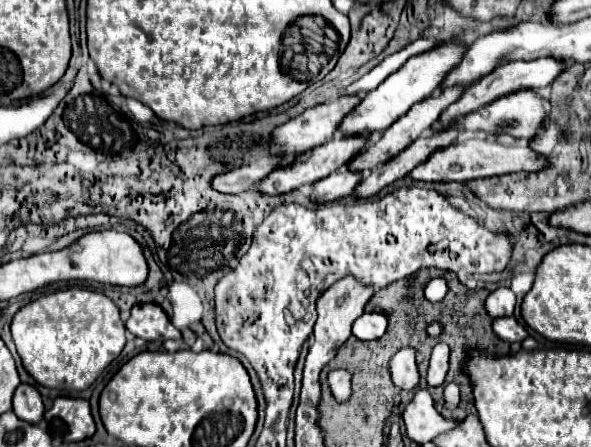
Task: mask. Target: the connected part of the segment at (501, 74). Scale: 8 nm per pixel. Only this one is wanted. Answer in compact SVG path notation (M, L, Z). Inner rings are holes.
M537 58L537 60L531 60L531 62L509 62L509 64L501 64L491 74L483 76L477 84L471 84L469 88L465 88L465 92L461 94L461 100L457 100L457 104L451 104L447 108L447 112L443 112L439 116L439 122L437 122L439 126L435 128L435 132L441 130L441 128L447 128L449 124L453 124L453 120L459 120L461 116L465 116L465 112L475 112L477 108L483 108L485 104L491 104L493 100L499 100L501 96L509 96L509 92L517 92L521 88L533 88L533 90L545 88L567 66L569 64L559 62L559 60L551 60L551 58Z

